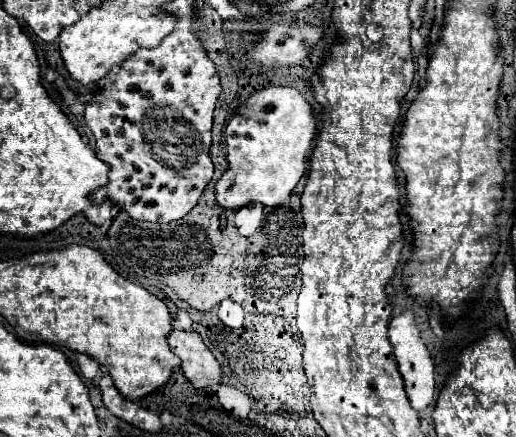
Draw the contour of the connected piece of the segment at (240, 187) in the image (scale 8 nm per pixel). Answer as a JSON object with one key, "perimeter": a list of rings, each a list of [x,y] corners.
{"perimeter":[[[266,87],[254,93],[226,127],[226,173],[216,181],[216,203],[222,209],[240,209],[250,203],[282,205],[296,183],[306,175],[316,119],[310,103],[294,87]]]}

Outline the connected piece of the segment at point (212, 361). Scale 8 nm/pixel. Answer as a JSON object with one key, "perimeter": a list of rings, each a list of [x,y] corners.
{"perimeter":[[[172,331],[168,343],[172,353],[182,361],[182,373],[198,391],[222,383],[224,371],[196,331]]]}

